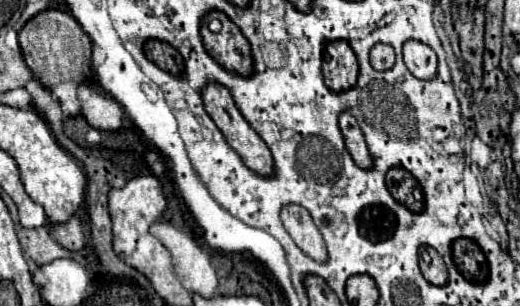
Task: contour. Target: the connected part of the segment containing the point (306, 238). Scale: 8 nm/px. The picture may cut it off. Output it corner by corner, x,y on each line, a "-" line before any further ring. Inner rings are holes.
296,203
284,205
280,217
286,231
304,253
314,257
314,261
326,261
326,243
322,241
322,235
314,225
310,213
302,205

